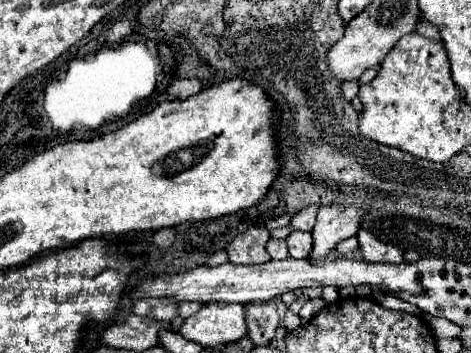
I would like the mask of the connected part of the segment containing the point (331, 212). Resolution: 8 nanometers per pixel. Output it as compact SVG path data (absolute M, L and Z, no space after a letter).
M354 205L320 207L316 225L310 231L314 247L310 251L308 261L316 263L324 259L330 251L336 249L340 241L356 235L356 231L360 229L360 219L360 209L356 209Z

